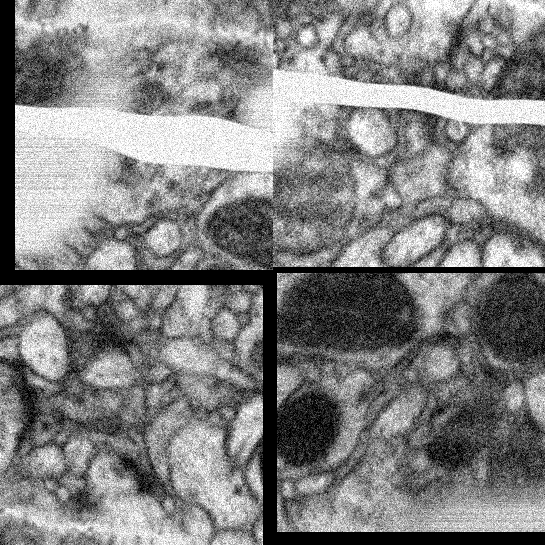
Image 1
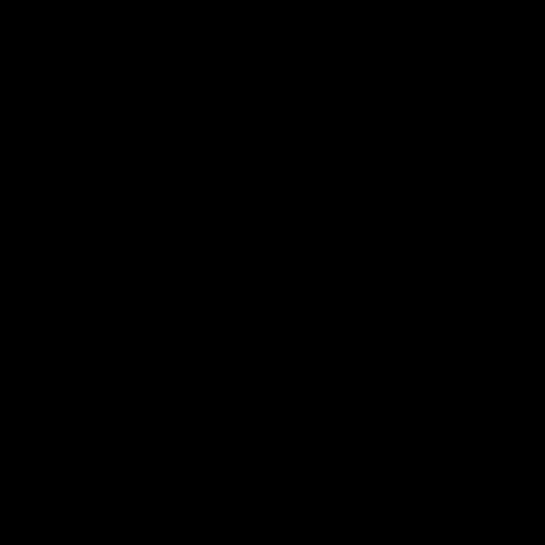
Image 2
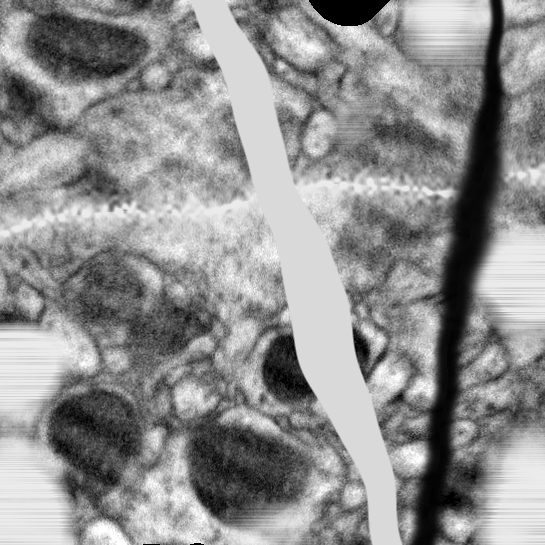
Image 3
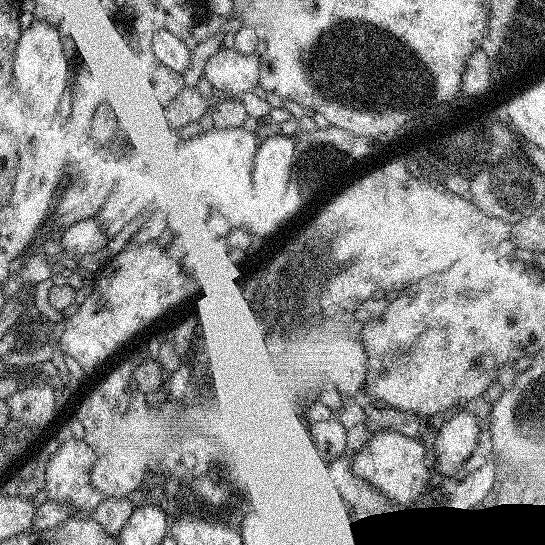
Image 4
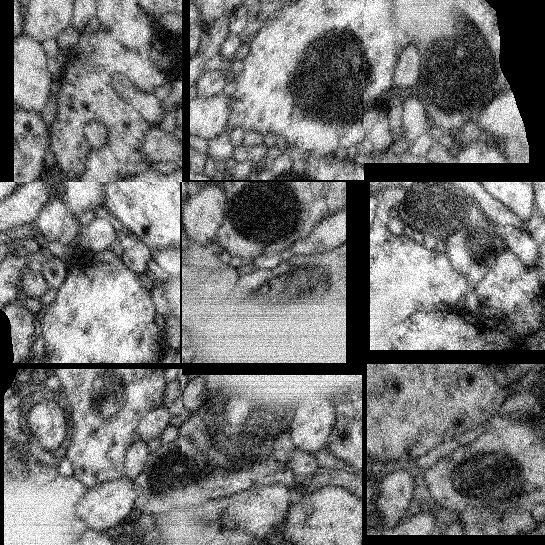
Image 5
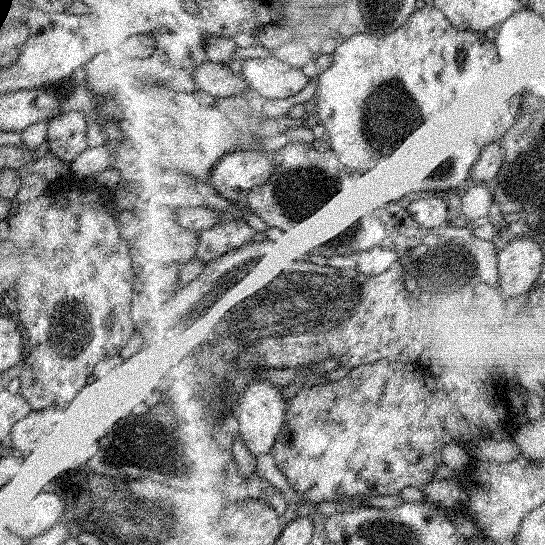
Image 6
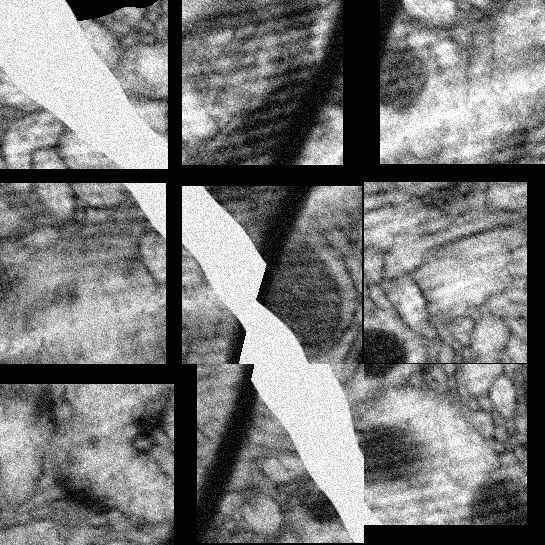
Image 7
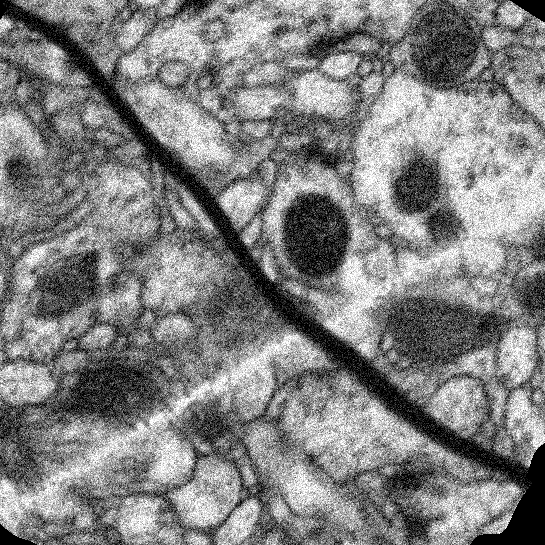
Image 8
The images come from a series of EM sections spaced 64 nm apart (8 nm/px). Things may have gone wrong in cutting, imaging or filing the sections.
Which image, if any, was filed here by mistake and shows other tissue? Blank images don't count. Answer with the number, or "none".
none

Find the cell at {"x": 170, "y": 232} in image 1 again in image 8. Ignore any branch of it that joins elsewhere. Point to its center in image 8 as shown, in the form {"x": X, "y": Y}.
{"x": 245, "y": 516}

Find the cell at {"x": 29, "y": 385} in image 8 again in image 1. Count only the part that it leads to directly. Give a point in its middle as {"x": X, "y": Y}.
{"x": 405, "y": 248}

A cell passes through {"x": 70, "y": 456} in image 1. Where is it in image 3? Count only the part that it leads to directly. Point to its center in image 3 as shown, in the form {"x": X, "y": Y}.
{"x": 492, "y": 362}

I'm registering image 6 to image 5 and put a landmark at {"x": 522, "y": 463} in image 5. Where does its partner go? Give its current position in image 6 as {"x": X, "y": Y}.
{"x": 437, "y": 542}

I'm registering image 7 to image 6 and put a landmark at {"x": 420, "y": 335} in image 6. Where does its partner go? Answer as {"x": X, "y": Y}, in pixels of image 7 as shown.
{"x": 202, "y": 413}

